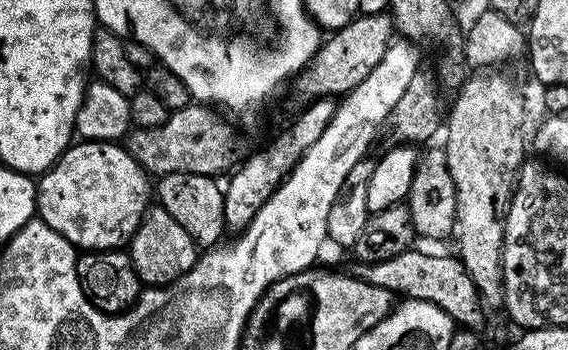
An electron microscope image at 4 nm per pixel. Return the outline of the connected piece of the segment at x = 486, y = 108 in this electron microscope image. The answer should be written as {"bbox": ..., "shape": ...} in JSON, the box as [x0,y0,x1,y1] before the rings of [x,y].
{"bbox":[445,73,524,308],"shape":[[[475,73],[475,76],[468,78],[463,86],[458,88],[455,104],[451,107],[451,116],[449,114],[445,119],[445,133],[447,129],[447,143],[445,150],[447,153],[447,164],[449,173],[453,173],[453,185],[457,189],[457,239],[459,235],[459,251],[457,258],[463,263],[467,274],[472,278],[473,285],[476,286],[477,294],[482,300],[484,308],[491,307],[502,308],[503,304],[503,219],[507,215],[507,208],[511,205],[511,192],[513,184],[517,178],[517,172],[524,162],[523,156],[523,99],[519,96],[519,91],[515,88],[515,83],[507,75],[491,75],[495,73]]]}

